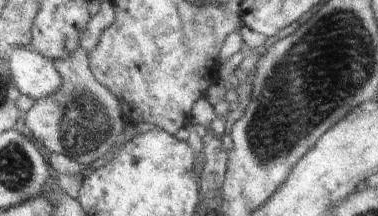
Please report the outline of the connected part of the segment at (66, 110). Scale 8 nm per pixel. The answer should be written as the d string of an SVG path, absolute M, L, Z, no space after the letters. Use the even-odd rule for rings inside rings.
M78 47L71 55L63 59L54 59L54 66L61 76L60 86L51 95L35 100L30 110L23 113L24 124L30 134L42 144L42 152L57 152L76 160L83 168L98 160L114 147L114 143L126 126L118 99L94 78L89 65L89 58L82 47Z

